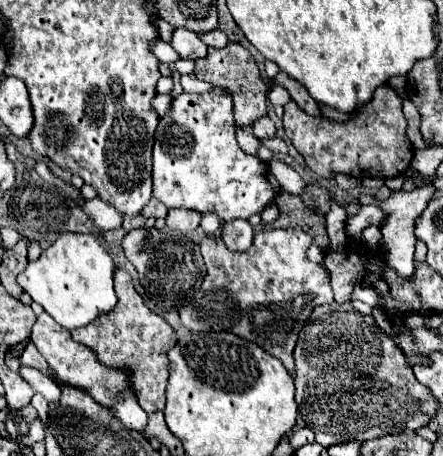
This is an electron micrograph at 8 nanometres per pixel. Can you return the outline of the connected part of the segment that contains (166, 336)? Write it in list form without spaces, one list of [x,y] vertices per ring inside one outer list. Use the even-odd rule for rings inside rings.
[[[116,267],[114,273],[114,289],[118,297],[118,305],[114,311],[98,317],[90,325],[78,327],[72,331],[72,339],[94,349],[102,363],[112,367],[130,367],[132,369],[132,385],[138,393],[138,401],[146,413],[164,409],[164,393],[168,381],[168,351],[176,345],[174,329],[154,311],[150,311],[142,297],[134,291],[132,277]]]

